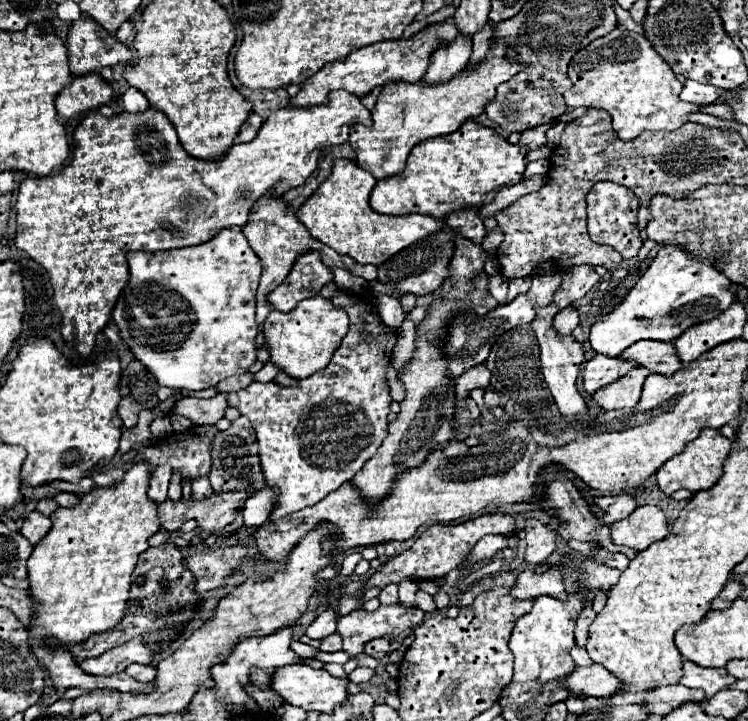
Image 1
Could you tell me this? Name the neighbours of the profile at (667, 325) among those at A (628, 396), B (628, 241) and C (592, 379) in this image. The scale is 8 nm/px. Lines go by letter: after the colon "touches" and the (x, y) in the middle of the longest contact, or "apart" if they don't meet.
A: apart
B: apart
C: touches (607, 355)

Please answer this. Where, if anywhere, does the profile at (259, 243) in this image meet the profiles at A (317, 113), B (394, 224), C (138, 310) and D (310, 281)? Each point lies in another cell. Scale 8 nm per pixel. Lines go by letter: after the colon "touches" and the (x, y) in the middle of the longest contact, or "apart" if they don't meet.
A: touches (254, 206)
B: touches (329, 246)
C: touches (260, 274)
D: touches (291, 270)

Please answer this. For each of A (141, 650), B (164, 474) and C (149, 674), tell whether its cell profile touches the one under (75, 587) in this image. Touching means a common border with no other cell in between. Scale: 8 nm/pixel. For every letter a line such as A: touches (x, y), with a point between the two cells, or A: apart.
A: touches (97, 675)
B: touches (147, 489)
C: touches (136, 679)

